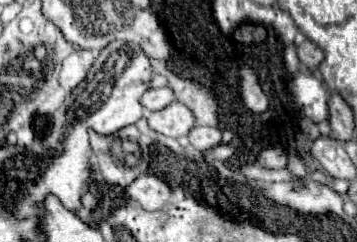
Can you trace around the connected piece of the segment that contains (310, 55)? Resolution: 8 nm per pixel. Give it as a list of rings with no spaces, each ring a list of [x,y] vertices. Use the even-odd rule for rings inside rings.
[[[305,40],[301,46],[297,46],[297,56],[307,68],[317,68],[323,60],[323,52],[311,40]]]

